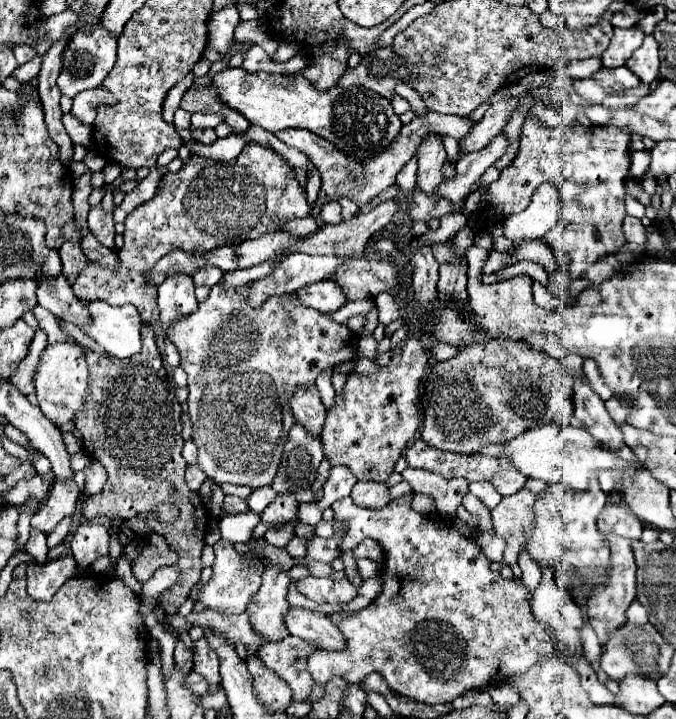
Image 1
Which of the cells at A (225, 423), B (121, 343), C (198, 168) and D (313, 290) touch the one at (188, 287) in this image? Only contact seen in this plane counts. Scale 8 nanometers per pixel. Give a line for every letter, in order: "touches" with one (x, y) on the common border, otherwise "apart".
A: touches (183, 314)
B: apart
C: touches (157, 304)
D: apart

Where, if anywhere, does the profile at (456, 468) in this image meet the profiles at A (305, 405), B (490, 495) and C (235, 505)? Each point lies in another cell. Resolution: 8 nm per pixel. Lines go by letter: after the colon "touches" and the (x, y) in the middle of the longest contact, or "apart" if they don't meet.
A: apart
B: touches (490, 483)
C: apart

